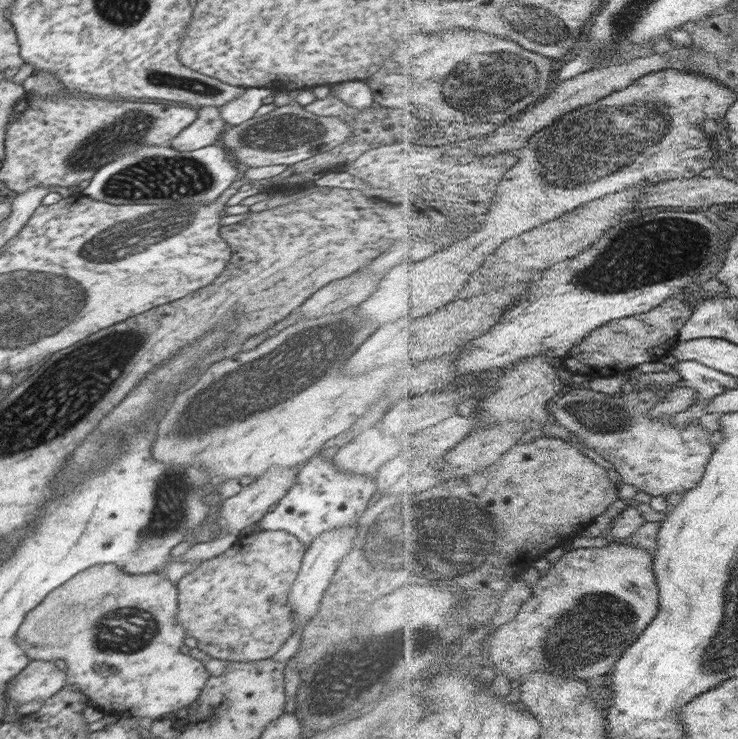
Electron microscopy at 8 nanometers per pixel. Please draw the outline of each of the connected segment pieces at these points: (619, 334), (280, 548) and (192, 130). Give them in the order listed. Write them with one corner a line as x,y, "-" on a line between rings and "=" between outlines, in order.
679,295
671,297
650,312
607,322
569,352
566,366
572,372
585,373
592,379
630,373
644,362
660,362
679,345
682,327
694,313
690,297
=
260,531
248,536
241,536
220,556
200,563
192,572
188,572
175,583
179,624
185,628
186,636
196,638
197,647
211,655
212,658
236,662
238,658
230,658
230,647
235,647
236,650
242,649
241,660
252,661
250,656
256,656
252,646
258,646
258,640
270,642
272,638
268,638
268,636
274,636
272,626
274,626
274,620
280,620
280,618
270,618
270,610
278,610
278,606
282,606
287,601
288,590
290,590
292,582
296,580
296,574
302,564
300,560
304,556
304,550
306,550
306,546
302,542
298,542
292,534
286,534
286,531
=
201,107
197,119
170,140
170,146
174,146
176,150
198,150
213,145
227,128
228,124
221,117
219,107

